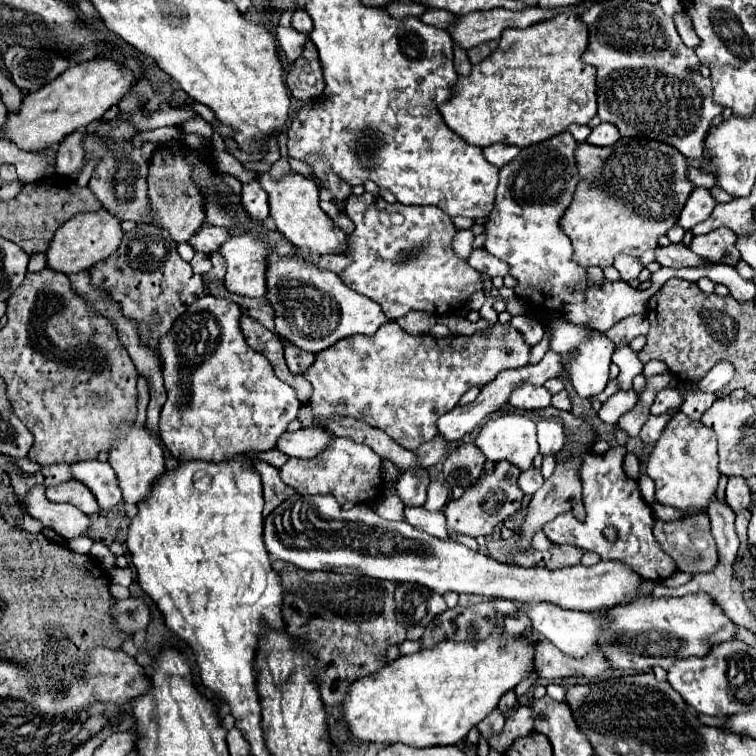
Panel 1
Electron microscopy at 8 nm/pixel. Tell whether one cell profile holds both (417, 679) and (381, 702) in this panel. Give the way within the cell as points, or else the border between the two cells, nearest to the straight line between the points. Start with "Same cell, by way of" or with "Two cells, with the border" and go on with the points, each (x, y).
Same cell, by way of (408, 680), (394, 695)

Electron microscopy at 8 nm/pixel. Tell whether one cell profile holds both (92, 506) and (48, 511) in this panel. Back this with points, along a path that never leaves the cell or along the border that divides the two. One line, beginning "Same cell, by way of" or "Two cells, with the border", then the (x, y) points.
Two cells, with the border (46, 487), (46, 495), (49, 500), (56, 503), (73, 504), (73, 506), (76, 506), (81, 512), (89, 516)

